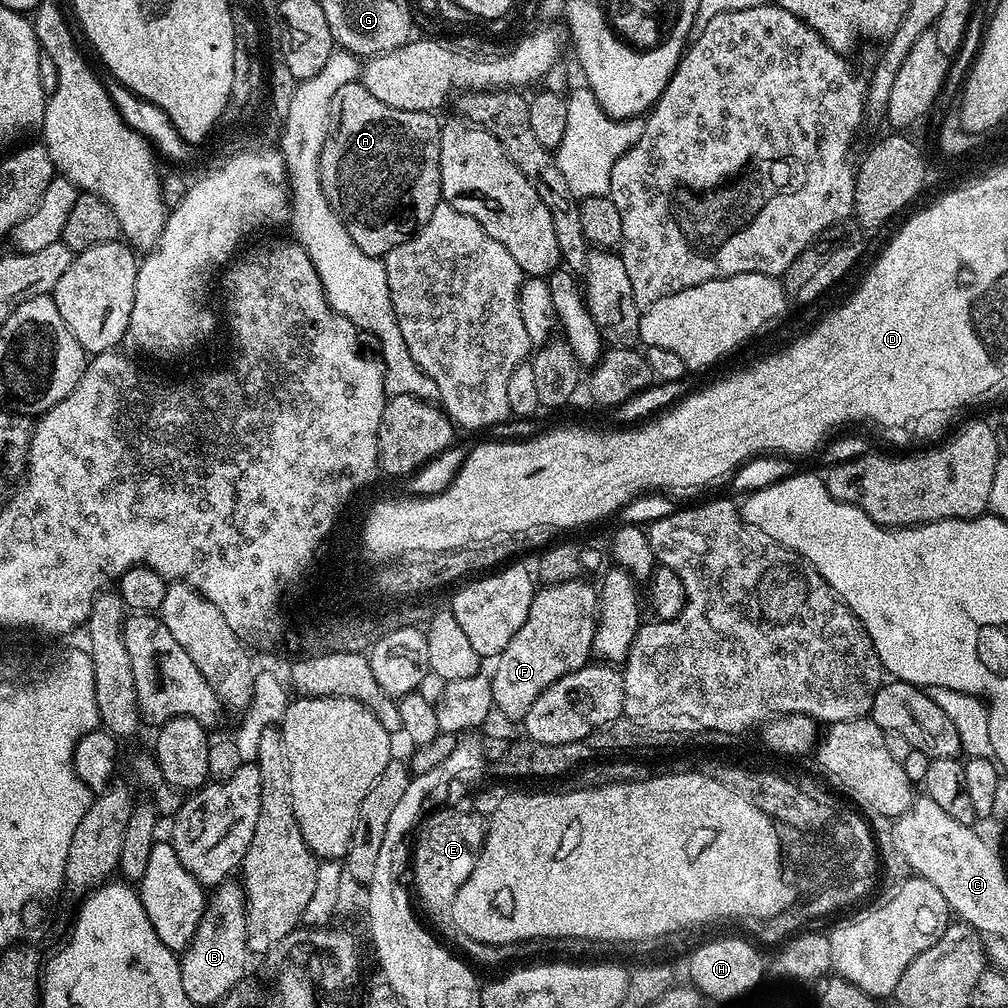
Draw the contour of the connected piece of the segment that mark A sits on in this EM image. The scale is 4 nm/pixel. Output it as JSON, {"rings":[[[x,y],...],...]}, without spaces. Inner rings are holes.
{"rings":[[[363,82],[342,86],[338,97],[338,108],[339,112],[336,120],[338,128],[333,127],[329,131],[328,141],[322,150],[322,158],[320,159],[322,184],[329,202],[332,203],[332,209],[339,214],[341,222],[350,234],[350,238],[354,238],[358,250],[362,250],[371,256],[383,258],[387,256],[390,250],[394,250],[394,246],[405,244],[414,233],[420,231],[422,226],[426,226],[426,222],[430,222],[434,210],[442,202],[440,195],[440,130],[442,124],[441,121],[435,120],[437,117],[433,113],[419,112],[418,110],[394,110],[394,106],[386,106],[386,102],[378,102],[378,98],[374,98],[374,94],[370,94],[370,90],[366,90]]]}

